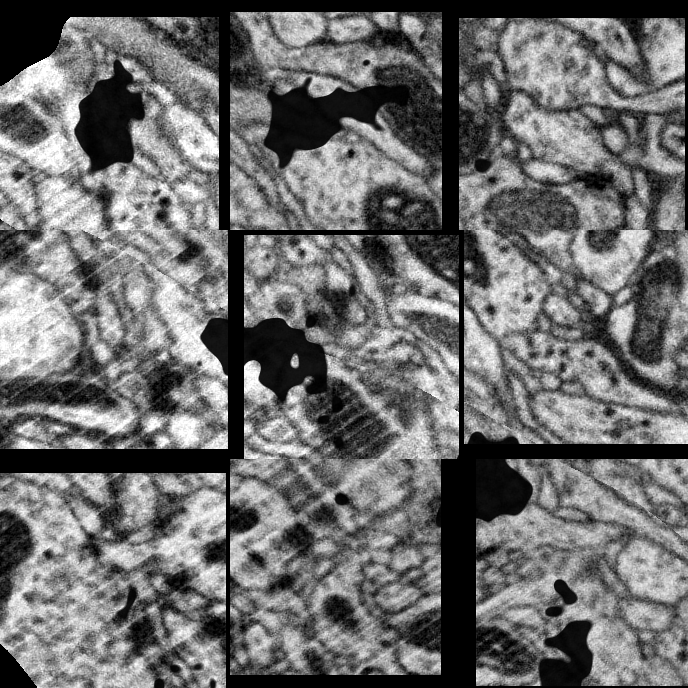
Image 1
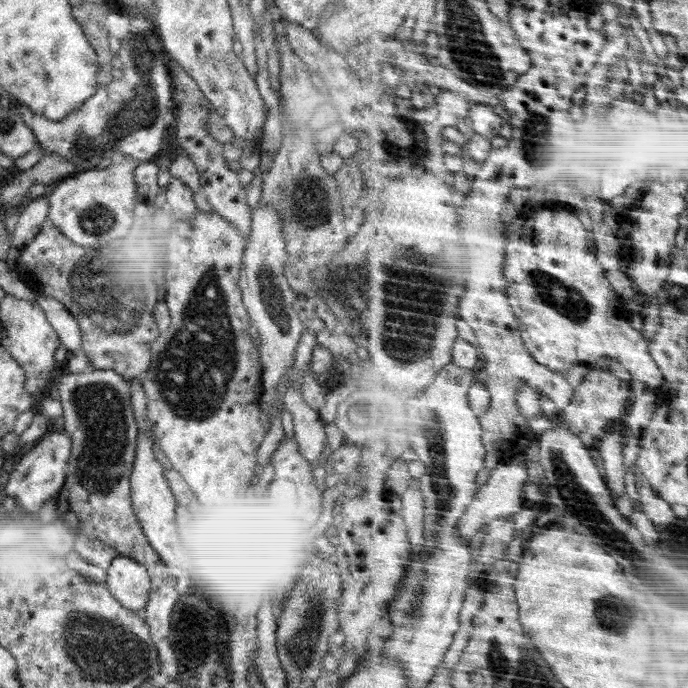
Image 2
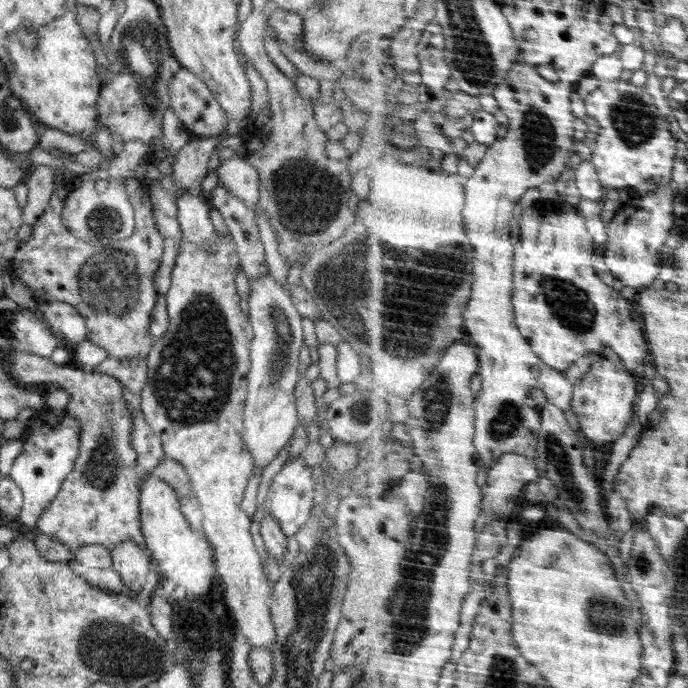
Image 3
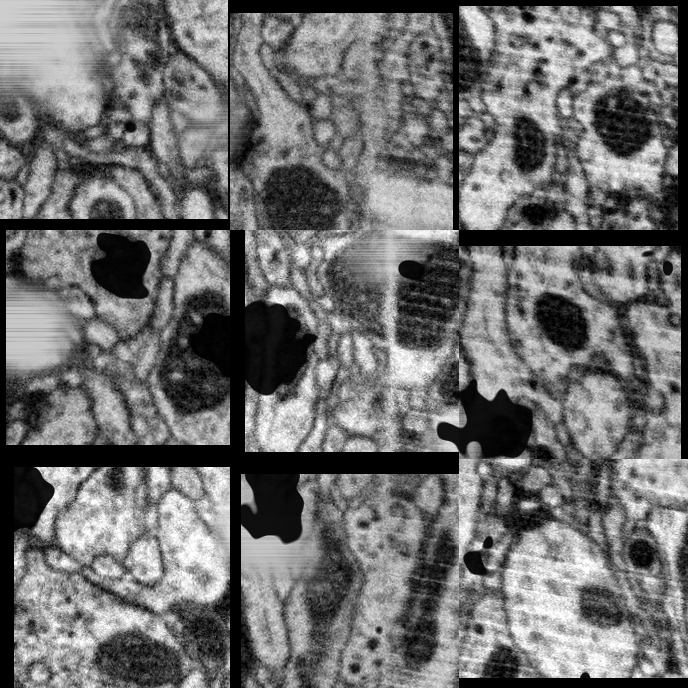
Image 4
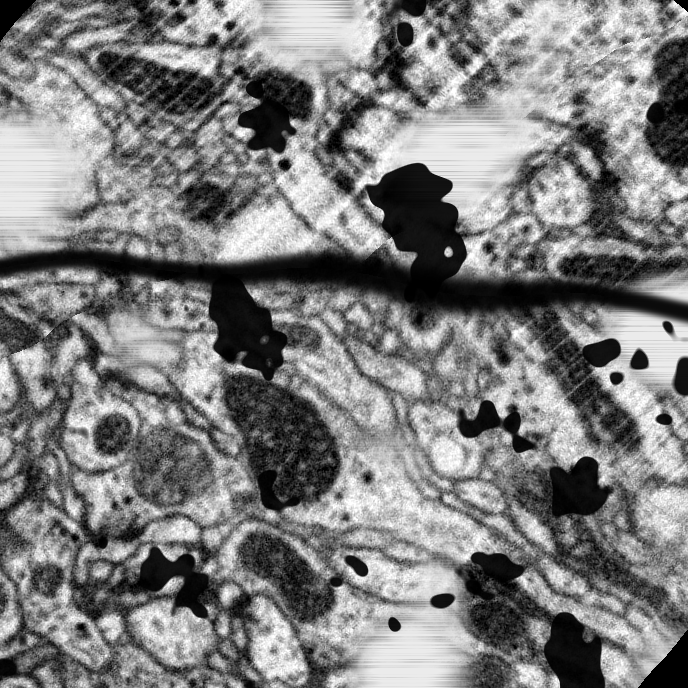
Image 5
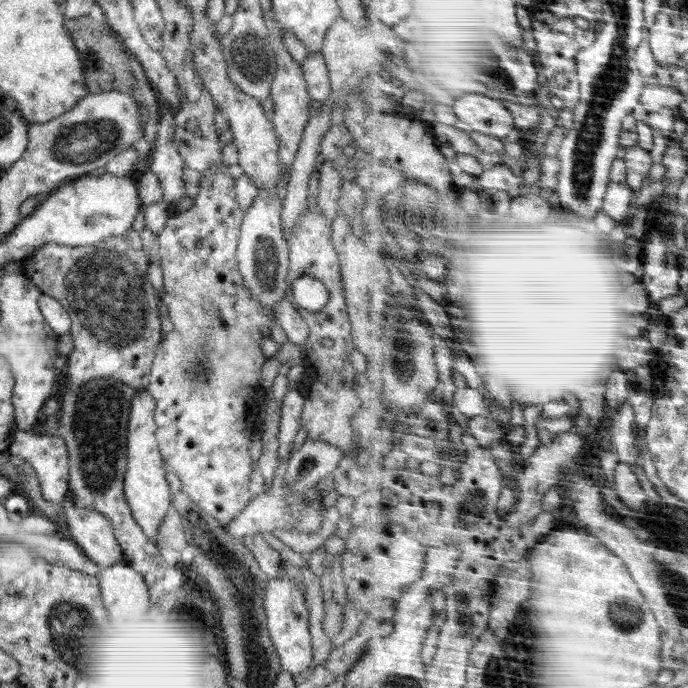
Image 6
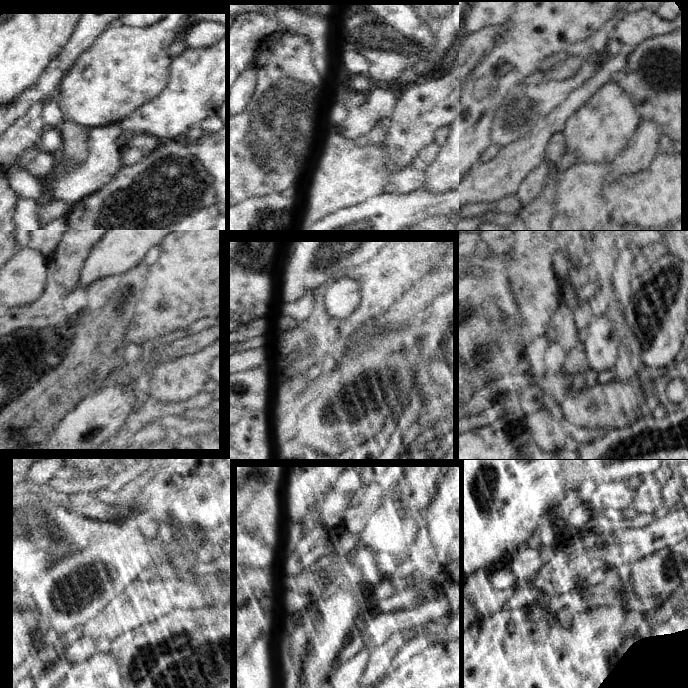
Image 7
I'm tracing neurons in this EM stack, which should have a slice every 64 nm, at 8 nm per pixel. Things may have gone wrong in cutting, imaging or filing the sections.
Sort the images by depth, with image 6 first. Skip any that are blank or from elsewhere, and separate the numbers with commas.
6, 7, 1, 2, 5, 3, 4

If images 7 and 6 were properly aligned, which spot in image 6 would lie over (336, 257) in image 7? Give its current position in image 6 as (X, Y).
(273, 276)

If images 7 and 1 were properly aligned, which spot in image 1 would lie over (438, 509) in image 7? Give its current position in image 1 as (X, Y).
(220, 503)

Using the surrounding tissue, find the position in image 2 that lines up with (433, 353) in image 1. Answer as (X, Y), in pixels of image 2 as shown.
(290, 276)

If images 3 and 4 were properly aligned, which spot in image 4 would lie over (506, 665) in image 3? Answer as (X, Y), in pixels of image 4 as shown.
(505, 654)

